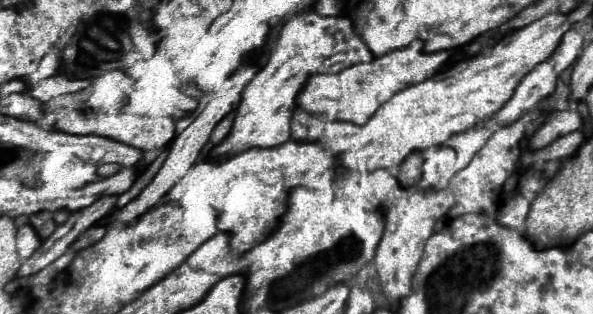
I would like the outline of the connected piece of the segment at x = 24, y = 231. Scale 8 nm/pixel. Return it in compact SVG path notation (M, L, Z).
M22 225L18 229L18 253L22 259L28 259L40 247L40 243L42 239L38 237L32 225Z

